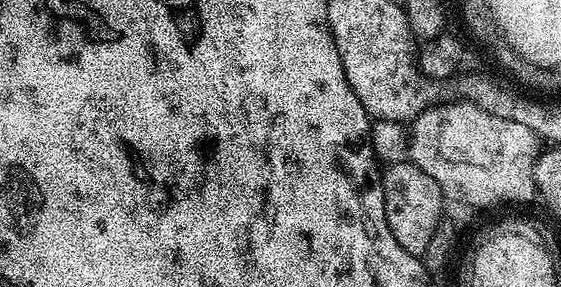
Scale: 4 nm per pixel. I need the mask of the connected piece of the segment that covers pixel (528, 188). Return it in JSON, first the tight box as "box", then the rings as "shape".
{"box":[409,101,541,208],"shape":[[[454,101],[430,106],[413,119],[409,130],[410,161],[414,162],[417,168],[421,168],[425,176],[433,176],[433,180],[437,180],[443,190],[444,199],[468,202],[472,208],[481,207],[484,202],[496,202],[496,198],[507,198],[513,204],[527,202],[531,197],[534,199],[537,194],[535,162],[541,155],[539,135],[525,128],[525,124],[517,124],[514,120],[505,120],[501,116],[485,112],[474,102]]]}

